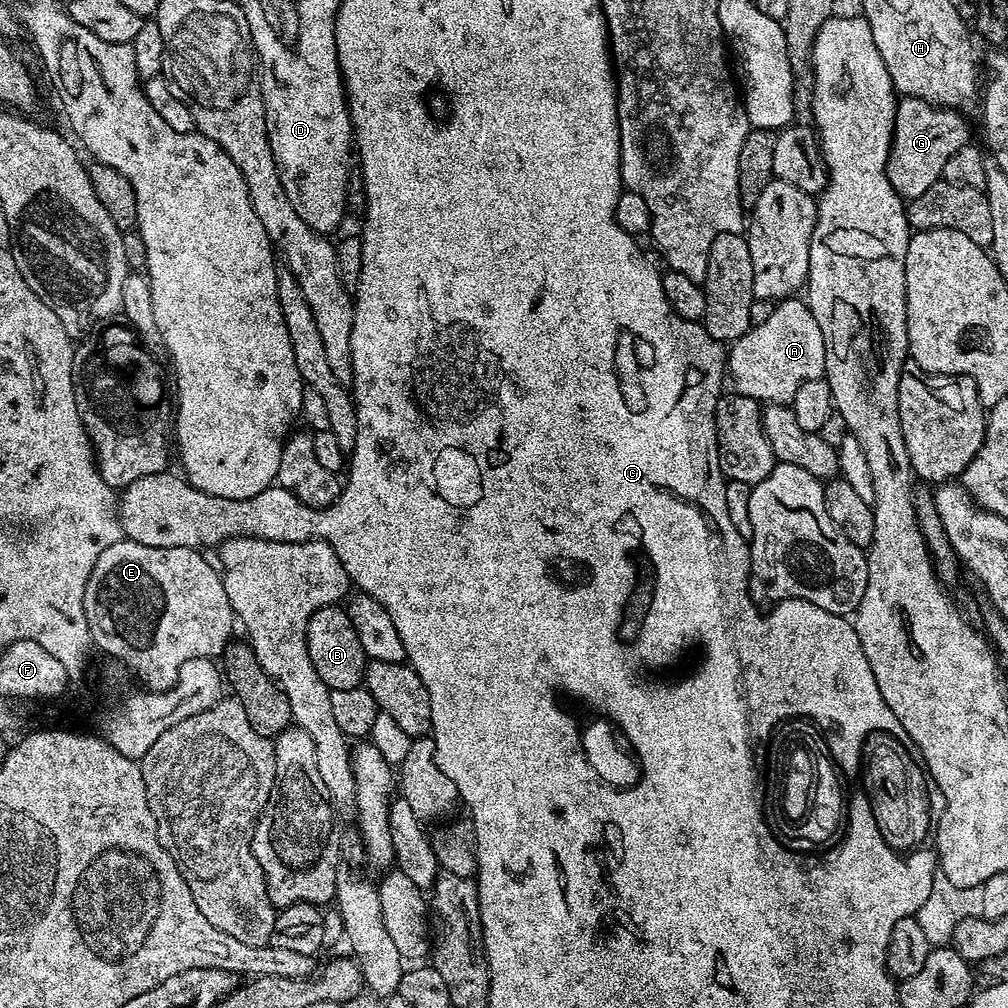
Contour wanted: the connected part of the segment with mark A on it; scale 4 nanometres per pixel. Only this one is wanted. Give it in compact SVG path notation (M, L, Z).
M785 298L775 305L776 308L764 321L753 323L742 338L731 341L726 352L726 372L730 384L735 391L741 392L755 400L769 404L791 405L798 386L807 380L819 380L824 376L826 366L826 346L822 338L822 330L818 330L818 322L814 322L814 314L807 303L800 298Z

